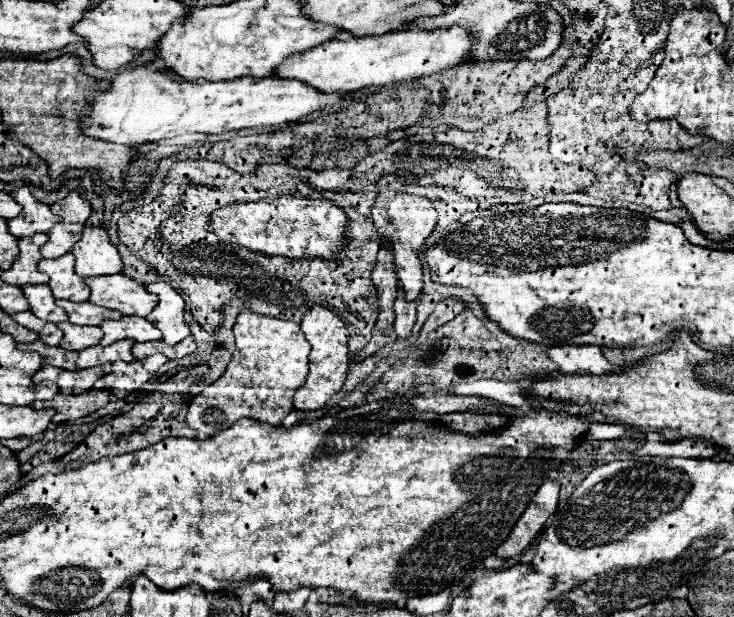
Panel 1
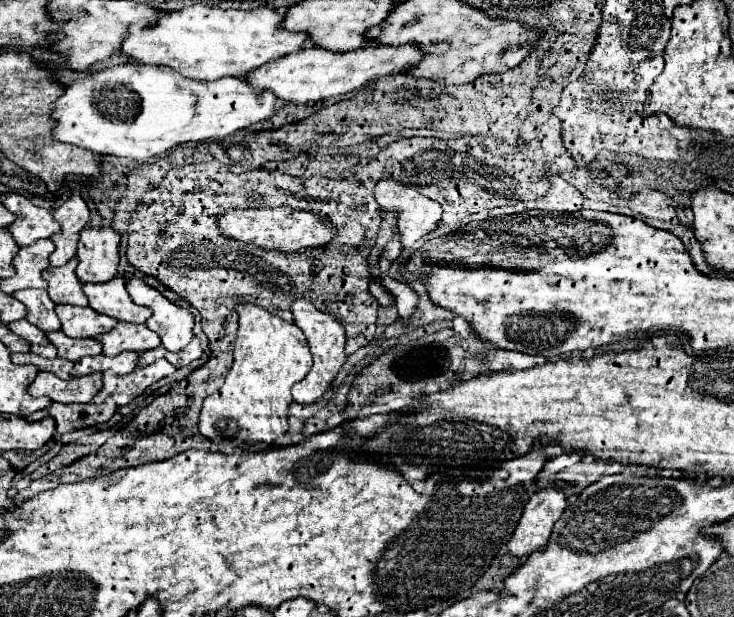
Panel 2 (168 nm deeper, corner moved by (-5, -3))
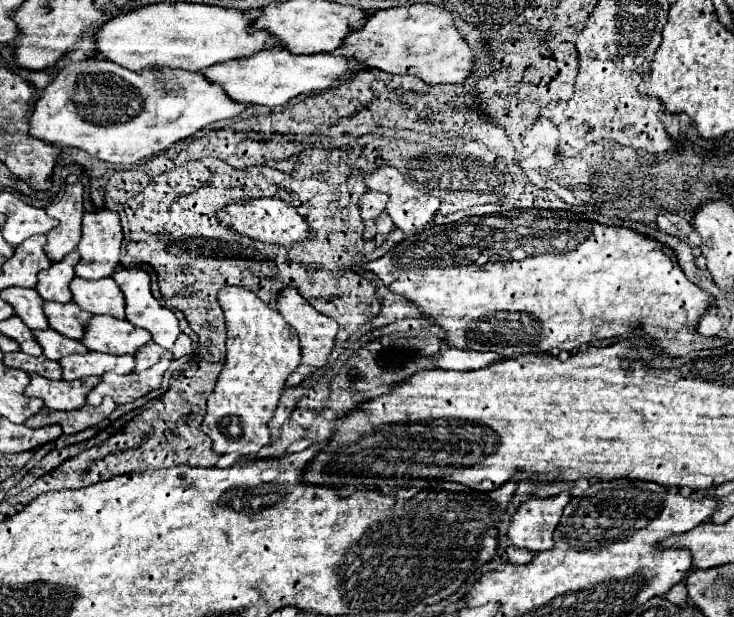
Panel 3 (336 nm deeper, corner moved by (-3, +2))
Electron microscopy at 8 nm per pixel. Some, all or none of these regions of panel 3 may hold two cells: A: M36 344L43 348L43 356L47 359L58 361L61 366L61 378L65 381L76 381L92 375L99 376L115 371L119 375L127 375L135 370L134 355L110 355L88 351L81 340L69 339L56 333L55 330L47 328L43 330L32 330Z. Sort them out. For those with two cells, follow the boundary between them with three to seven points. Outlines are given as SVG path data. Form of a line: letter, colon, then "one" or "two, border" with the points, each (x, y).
A: two, border (88, 351), (67, 354), (58, 361)

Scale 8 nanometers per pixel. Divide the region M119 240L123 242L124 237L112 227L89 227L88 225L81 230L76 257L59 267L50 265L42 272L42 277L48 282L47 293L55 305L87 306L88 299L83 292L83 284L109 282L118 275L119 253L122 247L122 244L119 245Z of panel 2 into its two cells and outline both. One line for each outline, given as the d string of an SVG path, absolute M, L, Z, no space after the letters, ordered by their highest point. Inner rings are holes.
M89 227L80 232L76 251L77 274L82 284L103 283L118 275L119 253L124 237L112 227Z
M73 257L62 266L50 265L43 270L42 277L48 282L47 293L55 305L65 304L77 307L88 305L83 284L75 274L77 265L78 258Z

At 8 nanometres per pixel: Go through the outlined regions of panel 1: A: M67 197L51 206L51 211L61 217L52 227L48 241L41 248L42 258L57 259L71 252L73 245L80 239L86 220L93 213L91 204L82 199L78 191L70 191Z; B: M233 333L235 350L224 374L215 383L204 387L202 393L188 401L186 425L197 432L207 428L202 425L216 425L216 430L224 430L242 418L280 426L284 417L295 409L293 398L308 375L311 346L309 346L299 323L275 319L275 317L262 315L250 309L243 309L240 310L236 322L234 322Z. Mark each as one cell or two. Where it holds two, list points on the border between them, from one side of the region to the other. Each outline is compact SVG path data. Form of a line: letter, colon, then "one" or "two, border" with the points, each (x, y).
A: one
B: one

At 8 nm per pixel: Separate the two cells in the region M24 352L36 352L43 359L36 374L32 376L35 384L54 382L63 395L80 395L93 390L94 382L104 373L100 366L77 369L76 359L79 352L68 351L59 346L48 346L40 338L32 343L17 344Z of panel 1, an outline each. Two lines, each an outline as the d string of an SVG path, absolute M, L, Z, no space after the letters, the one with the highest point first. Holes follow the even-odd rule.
M40 338L32 343L17 344L18 349L24 352L36 352L43 359L43 364L59 367L65 371L76 371L76 359L79 352L68 351L59 346L48 346Z
M42 364L36 374L32 376L32 382L35 384L54 382L57 390L63 395L80 395L86 391L93 390L94 382L103 375L104 373L100 366L65 371L59 367Z

